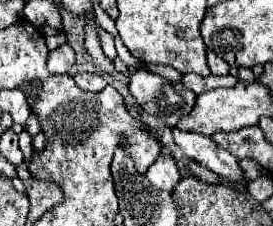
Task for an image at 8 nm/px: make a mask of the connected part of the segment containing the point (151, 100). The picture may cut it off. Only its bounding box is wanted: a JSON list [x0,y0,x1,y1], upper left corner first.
[129,69,197,117]

